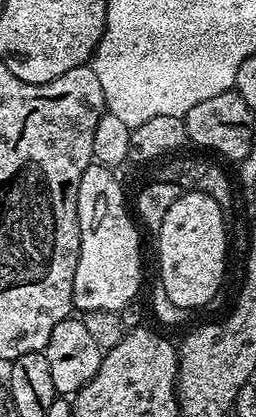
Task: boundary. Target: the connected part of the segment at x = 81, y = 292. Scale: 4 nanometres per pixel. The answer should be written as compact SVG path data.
M92 163L85 175L81 175L81 187L77 191L79 258L73 275L71 303L83 313L118 313L140 296L139 284L143 281L143 257L139 254L140 226L128 208L129 197L123 194L122 183L111 173L114 172L108 166Z

